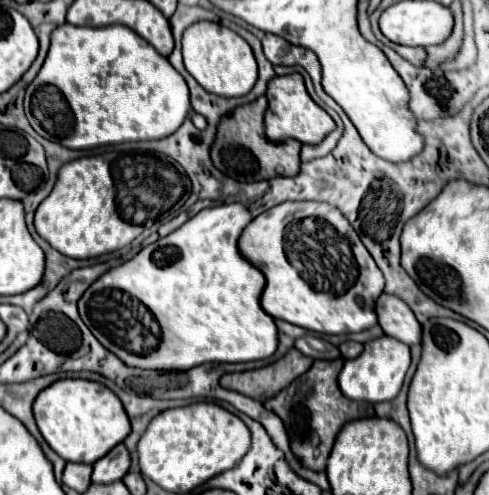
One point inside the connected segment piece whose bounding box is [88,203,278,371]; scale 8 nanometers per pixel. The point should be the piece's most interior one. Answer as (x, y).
(206, 298)

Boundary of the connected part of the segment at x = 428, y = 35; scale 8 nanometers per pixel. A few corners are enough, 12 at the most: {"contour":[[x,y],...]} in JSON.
{"contour":[[400,1],[380,17],[398,45],[428,47],[452,33],[452,11],[436,1]]}

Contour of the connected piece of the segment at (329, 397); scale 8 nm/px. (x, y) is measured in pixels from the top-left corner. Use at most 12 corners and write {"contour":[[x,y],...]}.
{"contour":[[342,357],[314,361],[264,403],[294,455],[326,469],[344,423],[374,415],[338,389]]}

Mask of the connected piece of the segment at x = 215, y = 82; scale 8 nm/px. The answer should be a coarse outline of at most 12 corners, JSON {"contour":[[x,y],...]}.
{"contour":[[212,21],[182,37],[188,73],[240,97],[256,81],[250,45]]}

